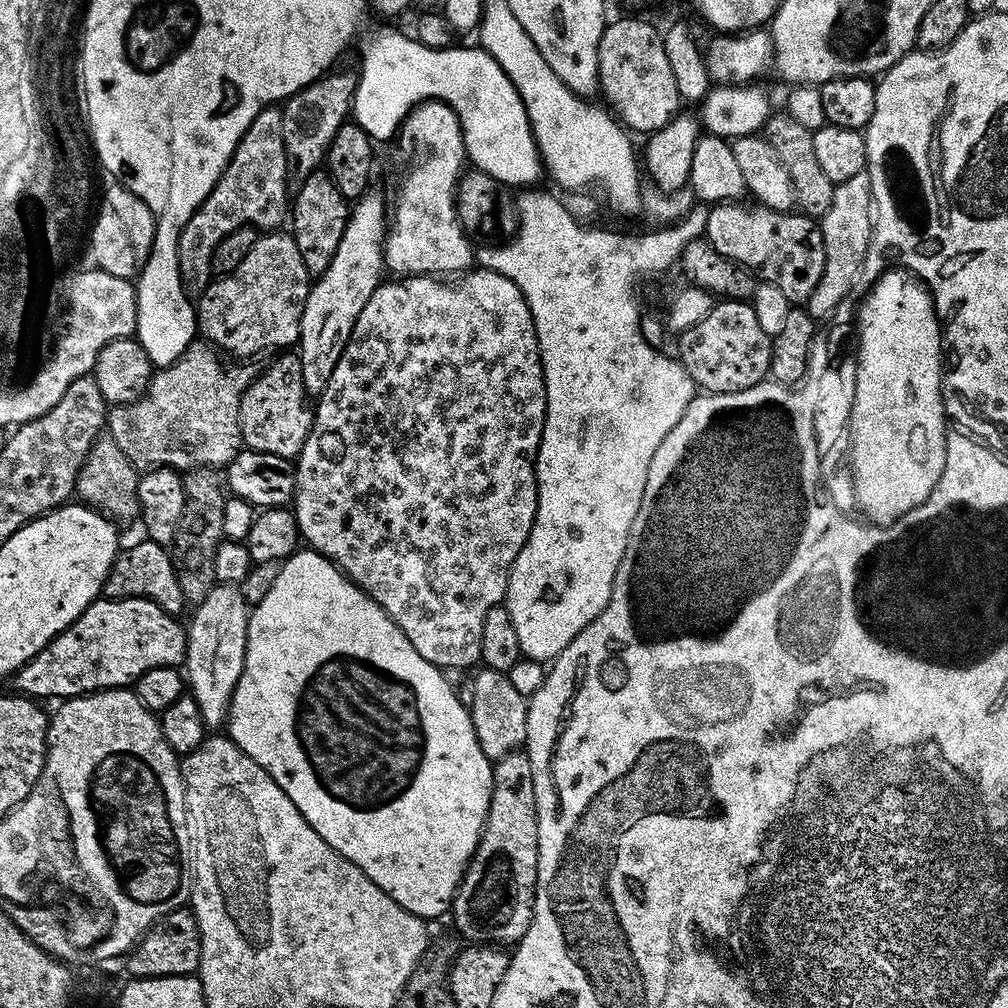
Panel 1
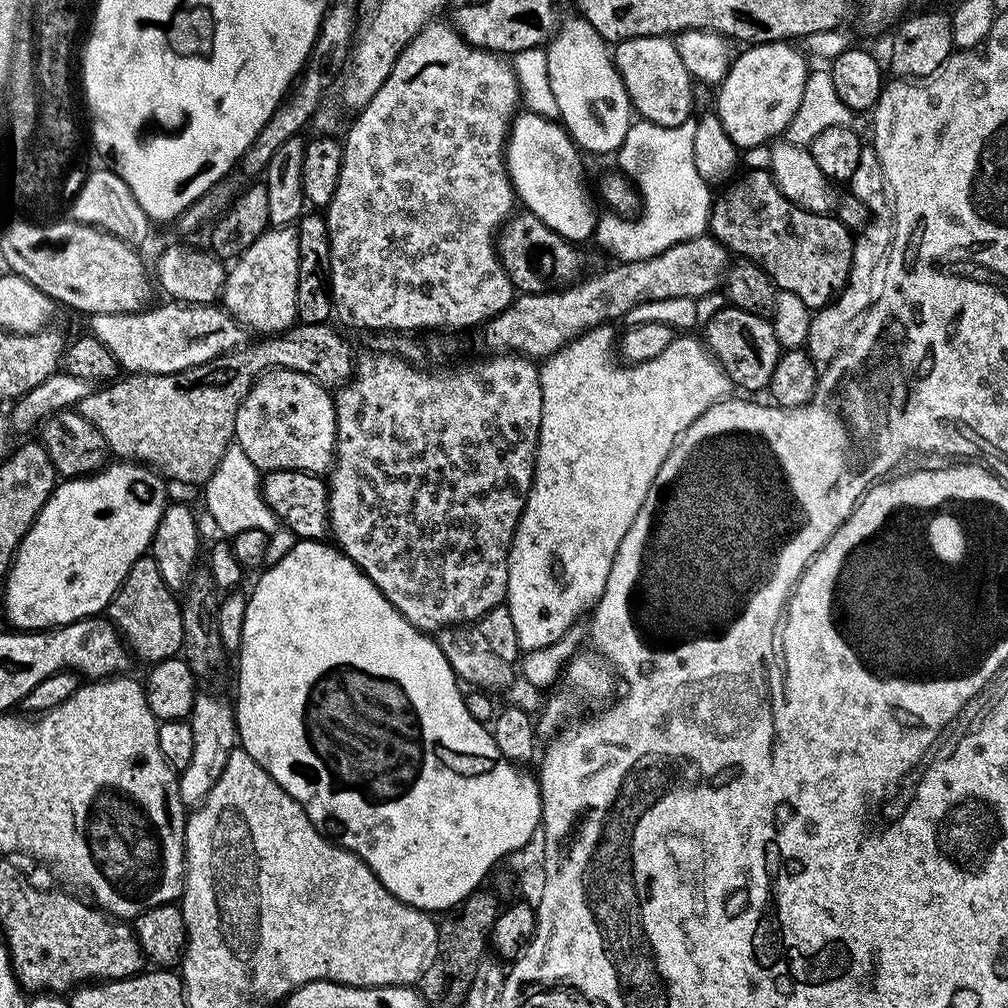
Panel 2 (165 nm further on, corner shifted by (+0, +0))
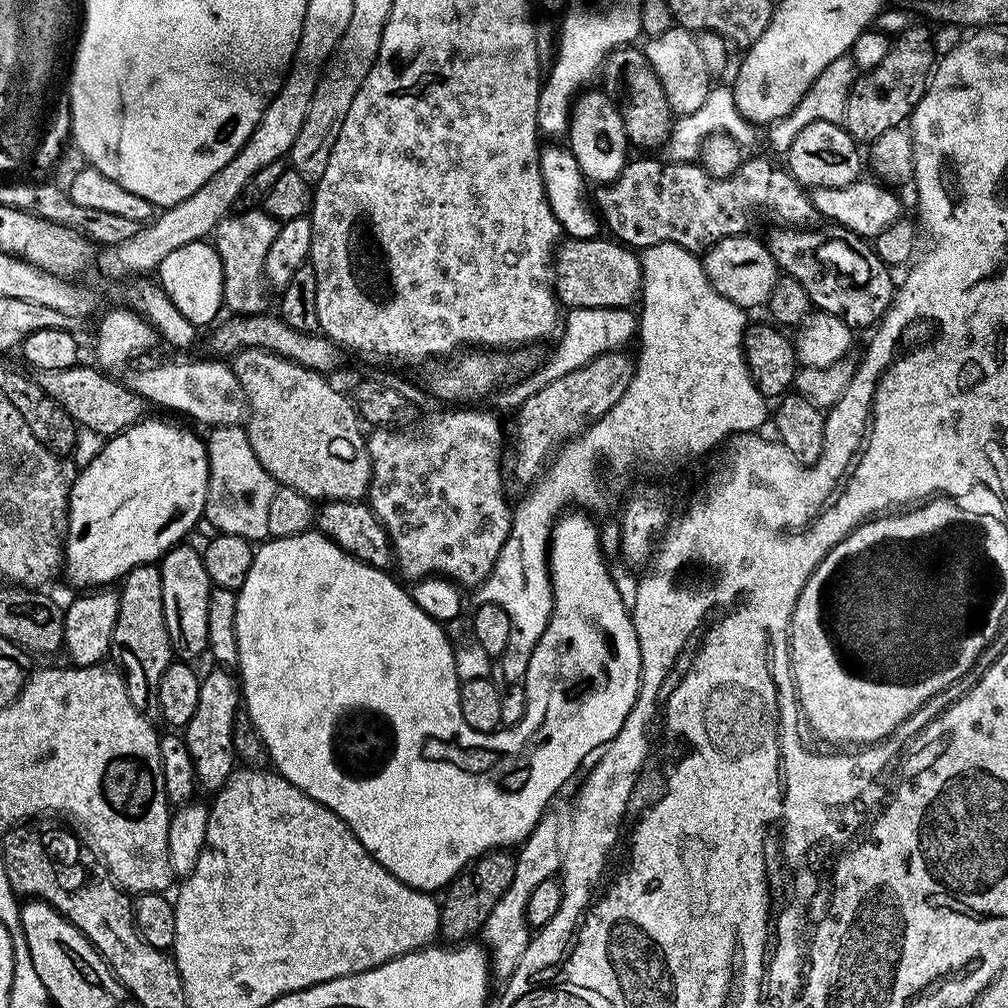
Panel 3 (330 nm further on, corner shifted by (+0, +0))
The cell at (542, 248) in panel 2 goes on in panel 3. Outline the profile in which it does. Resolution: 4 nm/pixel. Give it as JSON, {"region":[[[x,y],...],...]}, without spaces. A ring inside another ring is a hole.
{"region":[[[561,239],[554,253],[554,287],[556,299],[565,309],[632,308],[637,303],[643,286],[639,255],[626,244],[604,239]]]}

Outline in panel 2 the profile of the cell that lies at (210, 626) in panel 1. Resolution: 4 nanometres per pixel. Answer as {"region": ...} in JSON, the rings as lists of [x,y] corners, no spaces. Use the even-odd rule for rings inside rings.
{"region":[[[197,695],[190,717],[194,734],[194,754],[190,757],[190,766],[179,769],[180,797],[185,806],[200,804],[214,790],[214,782],[222,778],[230,754],[238,747],[236,714],[231,703],[219,700],[216,696]]]}

